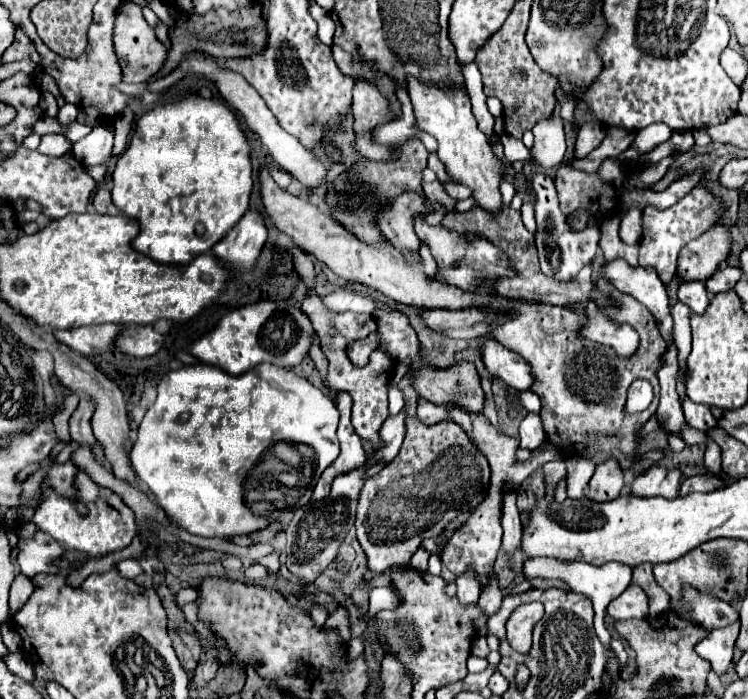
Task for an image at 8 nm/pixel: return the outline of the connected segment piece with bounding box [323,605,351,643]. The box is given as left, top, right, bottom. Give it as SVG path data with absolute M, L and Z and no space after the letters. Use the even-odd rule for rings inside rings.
M339 605L339 607L335 609L335 613L329 615L329 619L325 621L323 627L327 627L327 629L337 629L337 631L341 633L341 637L343 637L345 643L351 641L351 635L347 635L347 633L351 633L351 629L349 629L349 613L347 613L347 609L345 609L343 605Z

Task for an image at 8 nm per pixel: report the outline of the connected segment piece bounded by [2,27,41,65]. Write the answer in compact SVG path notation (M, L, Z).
M17 27L17 35L15 35L15 43L3 53L3 63L20 61L22 59L31 59L37 65L41 65L41 55L37 53L33 41L27 37L23 27Z

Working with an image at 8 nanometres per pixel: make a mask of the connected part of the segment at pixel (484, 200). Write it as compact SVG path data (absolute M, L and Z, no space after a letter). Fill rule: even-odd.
M409 79L407 85L417 125L431 133L437 139L437 157L447 169L447 175L459 183L467 185L473 191L473 199L477 207L495 215L501 211L503 199L499 185L505 179L505 163L497 159L483 131L477 129L477 121L471 113L471 103L465 91L441 91L439 87L417 83L417 79Z

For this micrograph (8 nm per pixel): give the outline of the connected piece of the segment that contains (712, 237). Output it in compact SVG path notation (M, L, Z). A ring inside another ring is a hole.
M717 223L699 239L685 245L679 253L677 275L683 281L705 281L721 261L725 261L731 249L731 229L725 223Z

